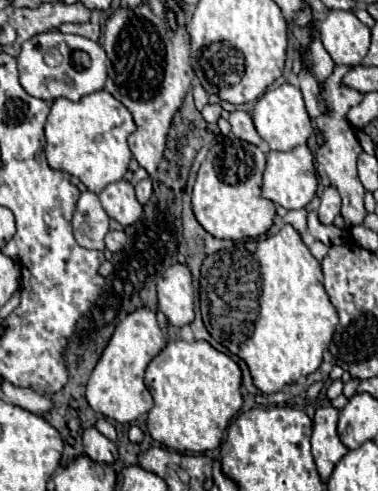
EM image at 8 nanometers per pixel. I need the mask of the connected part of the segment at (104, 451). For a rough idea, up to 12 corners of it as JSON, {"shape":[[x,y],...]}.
{"shape":[[84,431],[84,453],[98,463],[114,463],[118,449],[98,433]]}

